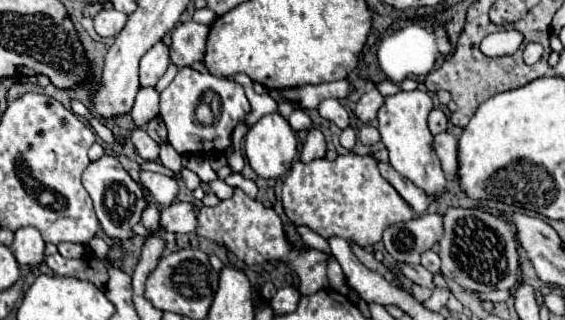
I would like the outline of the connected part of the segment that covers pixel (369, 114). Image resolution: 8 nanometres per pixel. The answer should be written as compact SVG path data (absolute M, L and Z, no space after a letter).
M373 88L371 92L363 94L363 98L357 102L357 108L355 108L355 114L361 122L373 122L377 118L377 110L381 108L381 102L385 98L379 94L377 88Z

